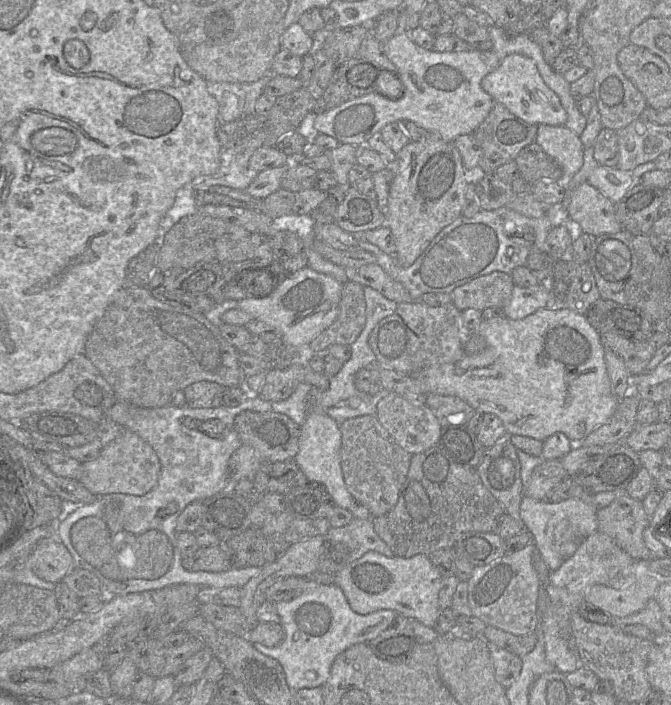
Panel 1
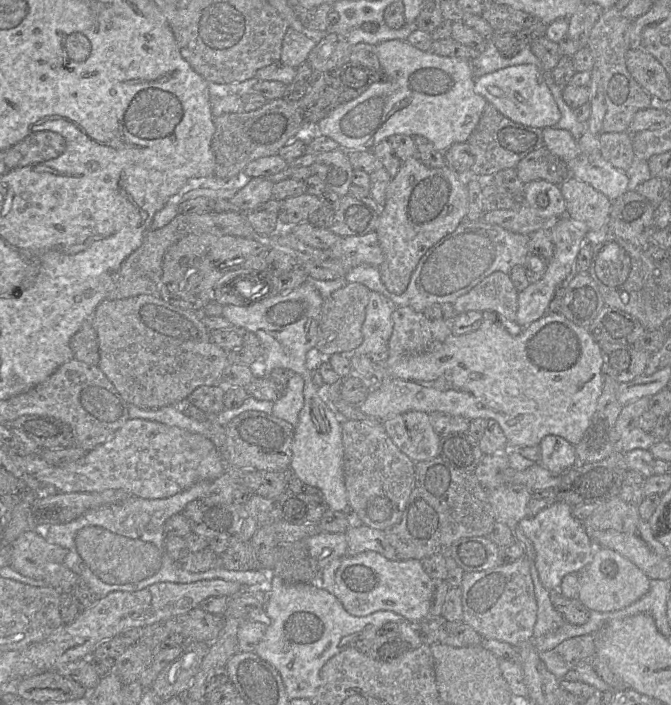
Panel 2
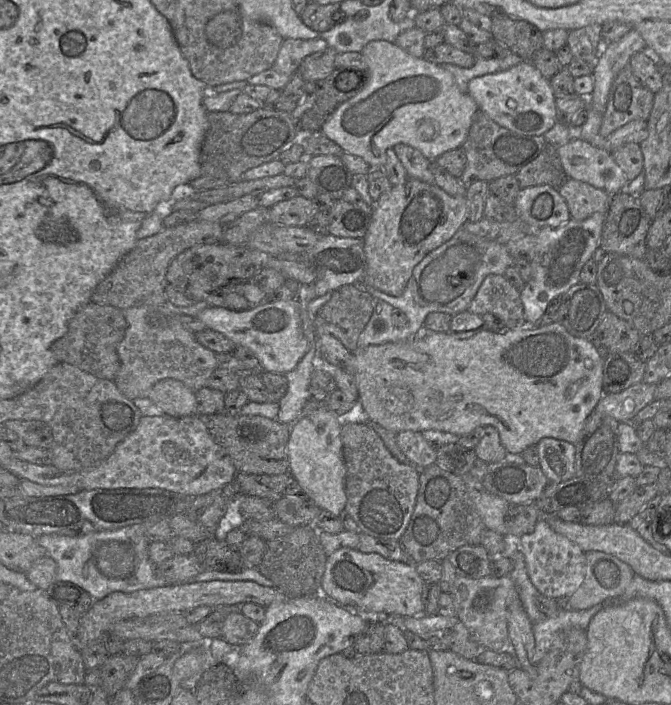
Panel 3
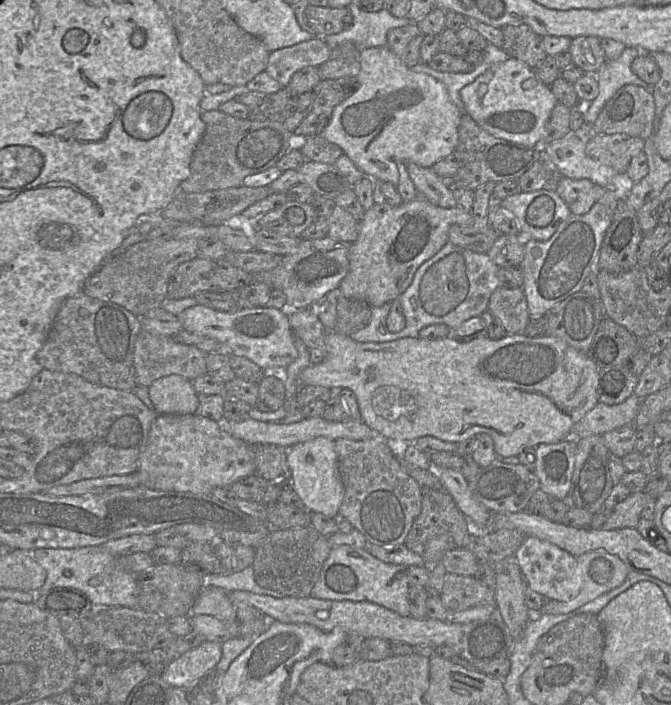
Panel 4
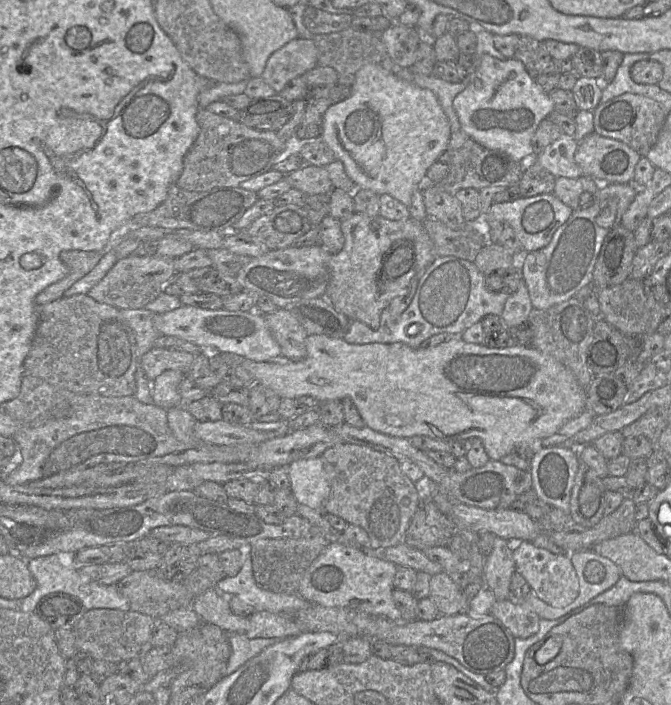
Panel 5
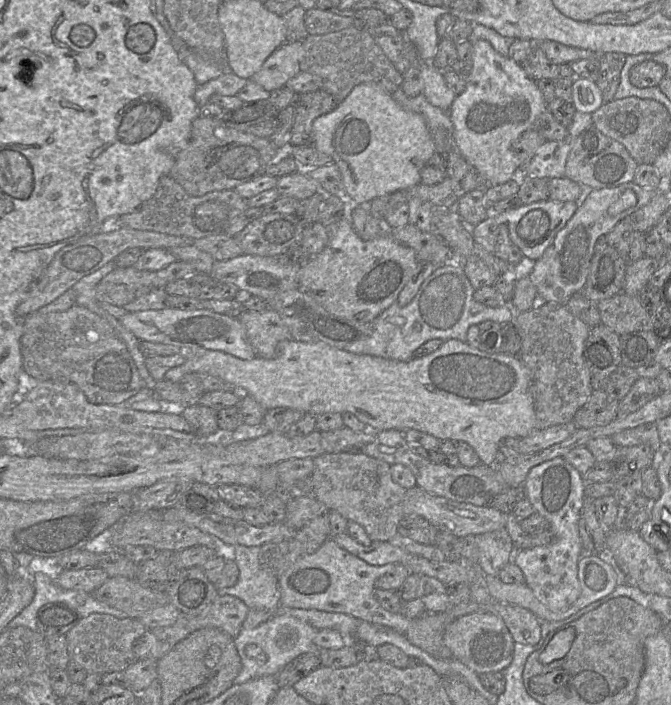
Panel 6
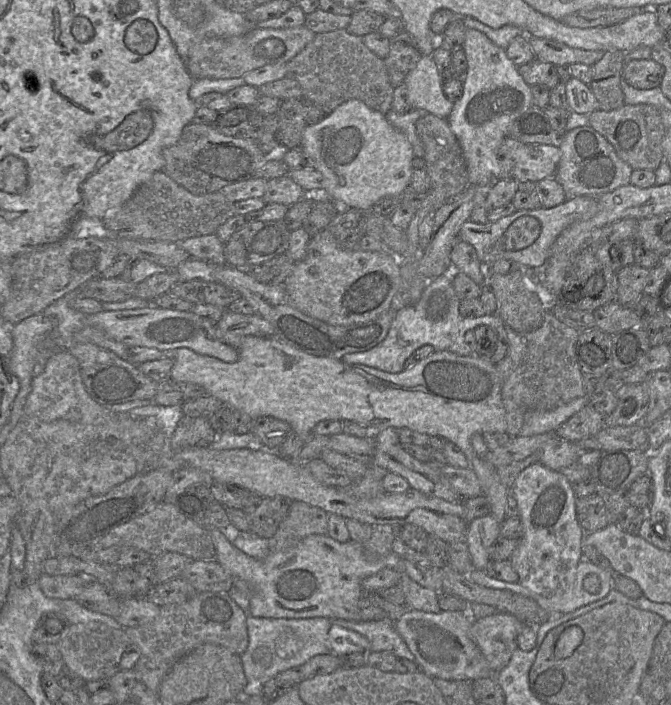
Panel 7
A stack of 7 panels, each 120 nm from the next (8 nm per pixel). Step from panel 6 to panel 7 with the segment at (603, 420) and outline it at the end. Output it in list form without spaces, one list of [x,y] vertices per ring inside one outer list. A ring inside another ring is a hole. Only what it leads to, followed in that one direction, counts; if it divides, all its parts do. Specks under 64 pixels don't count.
[[[587,404],[554,433],[561,439],[576,443],[588,437],[595,437],[604,426],[605,417]]]

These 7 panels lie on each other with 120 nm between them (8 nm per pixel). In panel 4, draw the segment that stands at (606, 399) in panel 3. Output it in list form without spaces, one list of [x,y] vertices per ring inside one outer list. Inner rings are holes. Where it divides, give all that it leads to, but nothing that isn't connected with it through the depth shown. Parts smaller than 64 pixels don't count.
[[[635,394],[616,405],[598,402],[593,409],[573,425],[564,440],[578,441],[590,435],[603,435],[623,426],[633,426],[642,399]]]

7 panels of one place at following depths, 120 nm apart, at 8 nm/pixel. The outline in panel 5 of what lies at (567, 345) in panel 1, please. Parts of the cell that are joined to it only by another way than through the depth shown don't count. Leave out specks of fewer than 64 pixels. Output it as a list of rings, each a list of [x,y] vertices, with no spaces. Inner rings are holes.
[[[313,334],[306,338],[306,349],[307,356],[300,361],[256,362],[232,353],[215,353],[215,358],[228,359],[240,364],[256,379],[257,383],[271,388],[282,399],[310,396],[317,399],[320,403],[324,403],[331,400],[342,401],[344,398],[350,398],[354,402],[365,425],[386,435],[401,438],[411,438],[421,435],[444,442],[479,438],[482,441],[489,459],[495,461],[510,454],[519,444],[539,443],[542,439],[556,433],[565,423],[579,416],[586,410],[586,389],[578,383],[572,371],[551,355],[545,354],[533,347],[512,345],[504,348],[489,348],[483,344],[467,343],[460,337],[453,337],[447,342],[424,349],[421,347],[412,348],[401,342],[391,344],[350,344],[343,338],[332,338],[326,335]]]

